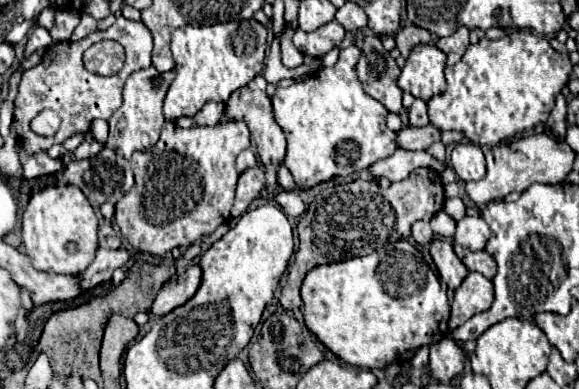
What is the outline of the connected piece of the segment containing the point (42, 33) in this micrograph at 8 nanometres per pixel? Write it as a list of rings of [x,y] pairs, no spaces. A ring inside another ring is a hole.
[[[41,26],[35,27],[28,38],[24,50],[24,58],[20,62],[20,66],[35,50],[39,48],[47,48],[51,43],[52,38],[50,37],[48,30]]]

